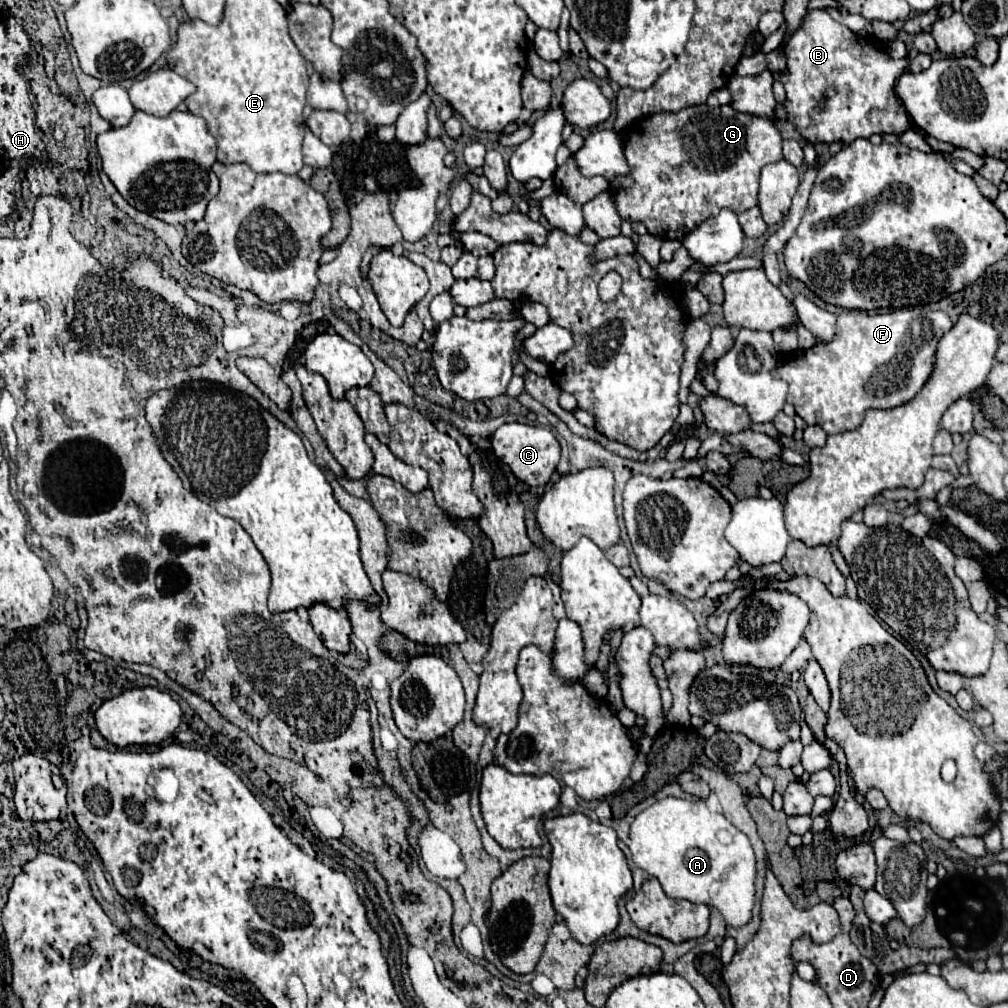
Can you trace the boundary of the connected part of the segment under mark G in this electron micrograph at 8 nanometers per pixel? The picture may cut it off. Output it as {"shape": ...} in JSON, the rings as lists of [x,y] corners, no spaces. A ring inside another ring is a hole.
{"shape":[[[707,104],[689,106],[679,112],[659,112],[641,118],[621,132],[623,154],[631,168],[625,176],[615,176],[609,184],[609,192],[623,220],[643,222],[649,234],[661,240],[683,240],[709,216],[719,214],[721,208],[729,208],[741,214],[757,204],[759,170],[765,164],[779,162],[781,156],[781,134],[771,120],[741,114],[731,106],[711,108]]]}

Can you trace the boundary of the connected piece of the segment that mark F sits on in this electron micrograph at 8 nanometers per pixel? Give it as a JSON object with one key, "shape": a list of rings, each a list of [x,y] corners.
{"shape":[[[921,305],[892,310],[879,308],[872,312],[843,310],[837,316],[837,332],[833,340],[815,340],[815,344],[809,350],[797,350],[789,354],[789,360],[777,366],[773,374],[789,384],[789,404],[795,406],[795,412],[809,426],[821,426],[825,434],[855,430],[861,426],[867,410],[897,408],[901,404],[911,402],[919,394],[919,390],[933,374],[937,344],[951,328],[953,322],[943,310],[925,310]]]}

